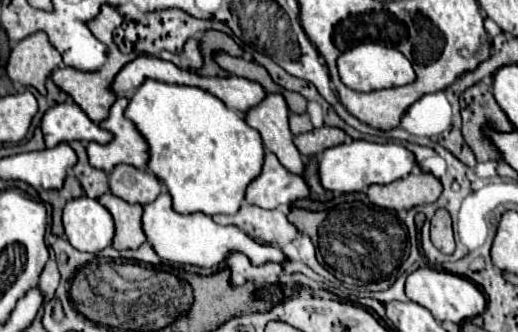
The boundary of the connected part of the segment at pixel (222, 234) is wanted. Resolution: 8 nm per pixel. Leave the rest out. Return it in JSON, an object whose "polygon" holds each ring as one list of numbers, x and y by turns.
{"polygon":[[166,190,154,202,144,206,142,224,144,224,146,238,154,246,156,254,162,260,176,262,176,264,194,264,194,266,202,266,202,268,214,268,214,266,222,266,230,252,240,252,240,254,248,256,252,266,288,260,280,246,270,244,270,242,260,244,254,238,250,238,244,230,240,230,238,226,220,226,206,214,178,214,178,212,174,212,172,198]]}

